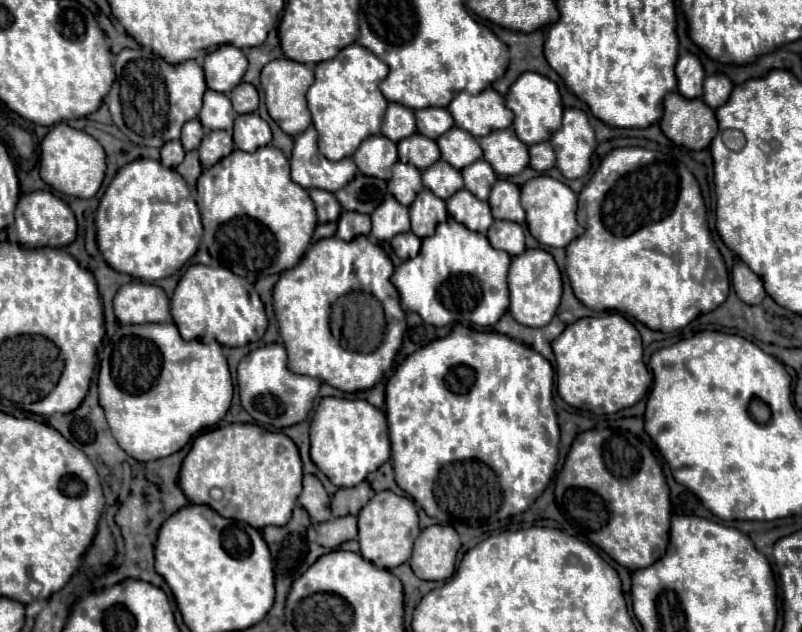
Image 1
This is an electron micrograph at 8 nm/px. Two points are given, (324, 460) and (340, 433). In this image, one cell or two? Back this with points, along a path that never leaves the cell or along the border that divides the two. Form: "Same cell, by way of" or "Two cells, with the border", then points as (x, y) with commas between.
Same cell, by way of (337, 455)

